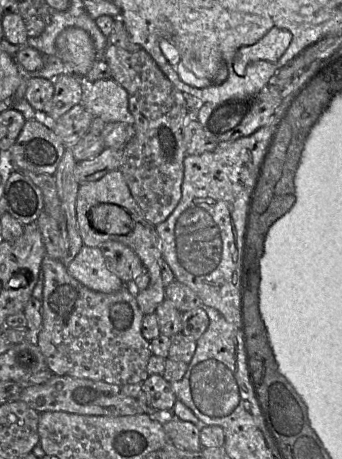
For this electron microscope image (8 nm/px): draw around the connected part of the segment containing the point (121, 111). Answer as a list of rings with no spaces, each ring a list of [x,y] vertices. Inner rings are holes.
[[[80,78],[84,85],[82,104],[94,116],[105,123],[123,122],[132,124],[129,112],[128,93],[113,79],[100,79],[92,84]]]

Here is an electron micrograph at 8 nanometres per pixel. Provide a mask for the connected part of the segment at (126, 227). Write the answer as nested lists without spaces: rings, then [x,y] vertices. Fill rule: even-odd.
[[[99,204],[90,212],[94,226],[102,233],[127,235],[133,229],[129,213],[116,204]]]

